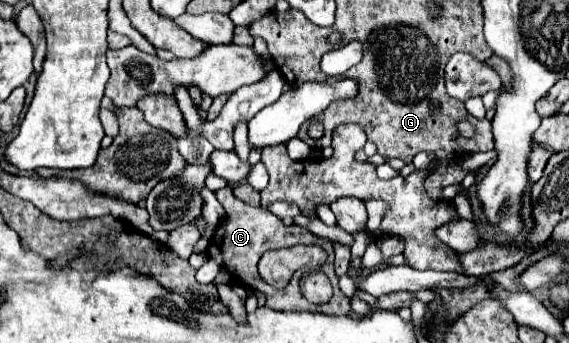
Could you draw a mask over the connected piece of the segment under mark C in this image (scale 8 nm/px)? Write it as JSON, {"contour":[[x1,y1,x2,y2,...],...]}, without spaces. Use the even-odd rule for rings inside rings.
{"contour":[[230,186,218,190,218,192,216,192,216,198,218,198,218,202,224,206,224,210,226,210,226,218,220,222,220,226,218,226,218,230,216,230,214,238,212,238,212,242,210,242,210,246,208,246,208,256,210,256,212,260,216,260,224,270,228,270,234,278,238,278,238,284,242,284,242,286,250,286,252,290,258,290,258,292,264,292,264,294,266,294,266,306,270,306,270,308,274,308,274,310,312,310,314,304,310,304,310,302,314,302,316,298,330,298,330,288,332,288,332,284,334,284,334,288,336,288,336,280,338,280,338,278,334,276,334,264,332,264,334,248,332,248,332,242,330,242,328,238,320,238,320,236,312,234,310,230,306,230,306,228,302,228,302,226,298,226,298,224,290,224,290,226,282,224,280,218,274,216,272,212,268,212,266,208,260,208,260,206,254,208,254,206,250,206,250,204,238,200,238,198,232,194,232,188,230,188],[296,244,316,244,316,246,322,246,322,248,326,250,326,254,328,254,328,262,326,262,326,264,328,264,328,272,326,272,326,274,328,274,330,280,328,280,326,274,322,274,322,272,310,272,310,274,306,274,306,276,302,278,302,282,300,282,300,286,302,286,302,294,304,294,310,302,300,294,298,284,290,284,288,288,276,290,276,288,272,288,270,284,266,284,266,282,260,278,260,274,258,274,258,260,260,260,260,256,262,256,264,252,268,252,268,250,276,250,276,248,296,246]]}

